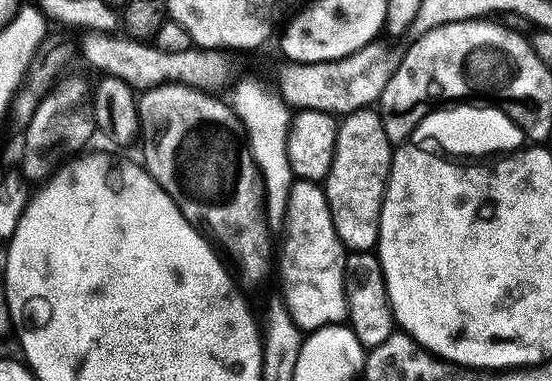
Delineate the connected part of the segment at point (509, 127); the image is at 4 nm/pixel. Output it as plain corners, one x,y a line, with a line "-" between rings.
456,102
451,106
440,106
428,113
422,122
412,131
411,143
417,144
420,148
439,149
441,153
452,158
488,158
493,154
507,154
515,152
517,148
525,143
526,137
523,130
504,113
503,107
488,106
483,108
480,102

